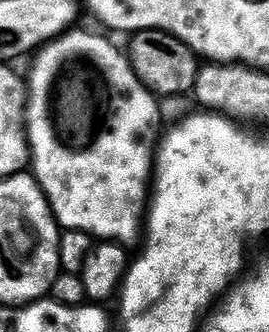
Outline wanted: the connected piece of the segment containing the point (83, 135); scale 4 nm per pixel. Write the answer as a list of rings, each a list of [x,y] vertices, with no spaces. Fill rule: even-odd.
[[[68,31],[62,37],[47,42],[33,57],[35,66],[31,69],[31,81],[29,77],[29,100],[27,102],[27,140],[31,146],[30,164],[33,169],[35,165],[33,176],[43,188],[43,193],[47,196],[55,220],[64,230],[85,231],[91,234],[92,238],[131,247],[135,240],[137,240],[136,242],[140,240],[145,229],[145,214],[149,209],[149,190],[153,185],[153,166],[157,156],[157,142],[161,137],[158,105],[160,102],[157,100],[156,94],[149,92],[141,83],[141,79],[137,79],[137,75],[131,70],[130,60],[124,54],[123,57],[119,54],[117,46],[110,45],[105,38],[98,37],[95,33],[75,32]]]

